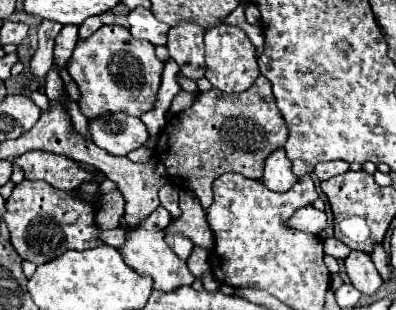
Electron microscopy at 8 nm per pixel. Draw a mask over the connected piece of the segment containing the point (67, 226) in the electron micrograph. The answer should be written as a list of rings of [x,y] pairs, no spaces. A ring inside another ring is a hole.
[[[23,180],[15,186],[11,198],[5,202],[5,222],[9,226],[9,240],[23,260],[33,264],[51,262],[67,250],[89,250],[99,246],[99,228],[93,220],[93,206],[75,198],[73,192],[55,190],[47,182]]]

